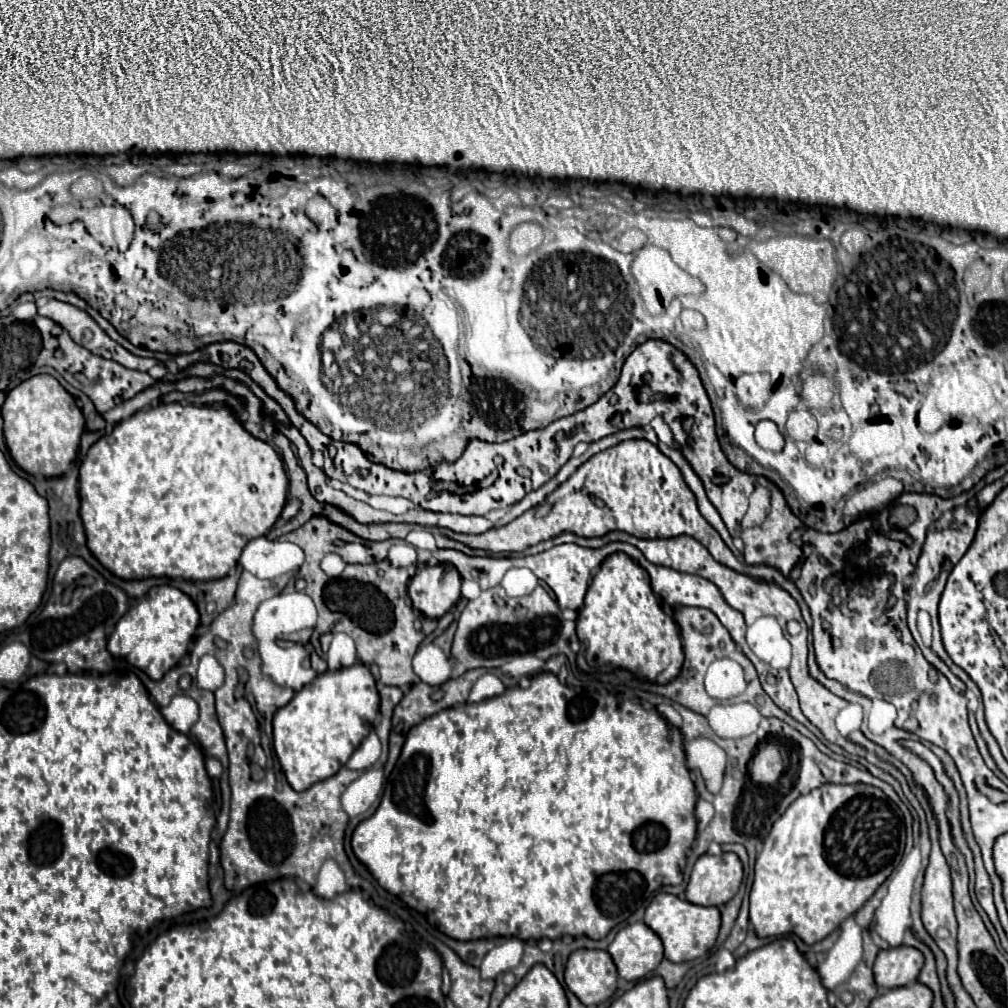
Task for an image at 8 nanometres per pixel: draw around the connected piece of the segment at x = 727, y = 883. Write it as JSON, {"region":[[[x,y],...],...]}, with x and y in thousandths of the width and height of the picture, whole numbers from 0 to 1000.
{"region":[[[697,847],[691,851],[688,859],[680,889],[684,895],[689,895],[691,899],[717,899],[731,887],[735,873],[737,859],[731,847]]]}

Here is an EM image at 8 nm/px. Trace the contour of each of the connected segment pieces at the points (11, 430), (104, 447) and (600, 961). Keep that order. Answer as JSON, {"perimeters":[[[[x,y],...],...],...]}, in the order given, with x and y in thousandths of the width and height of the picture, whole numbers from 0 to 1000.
{"perimeters":[[[[39,371],[39,373],[33,373],[29,377],[21,379],[17,385],[13,385],[7,391],[1,411],[5,417],[5,437],[7,437],[9,450],[21,466],[25,466],[27,470],[33,470],[33,472],[41,470],[45,474],[57,474],[68,466],[70,458],[76,452],[78,435],[84,427],[84,415],[82,415],[80,407],[76,405],[72,393],[53,373]]],[[[160,401],[148,407],[138,407],[130,415],[118,419],[108,431],[100,433],[90,444],[80,460],[78,472],[78,494],[80,494],[80,516],[86,530],[86,542],[94,554],[110,565],[114,571],[124,575],[142,575],[152,571],[182,573],[182,575],[215,575],[223,573],[229,563],[235,562],[241,542],[249,534],[263,532],[267,524],[275,518],[285,498],[285,470],[281,456],[269,440],[251,435],[241,421],[223,403],[180,403],[180,401]]],[[[570,942],[561,958],[561,976],[580,998],[592,998],[612,982],[612,960],[600,942]]]]}

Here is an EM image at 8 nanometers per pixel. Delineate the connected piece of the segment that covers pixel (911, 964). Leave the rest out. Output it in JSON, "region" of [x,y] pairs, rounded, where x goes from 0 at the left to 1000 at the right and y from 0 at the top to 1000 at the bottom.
{"region":[[[890,938],[876,942],[866,958],[868,976],[874,982],[902,978],[910,972],[914,958],[916,958],[916,946],[908,940]]]}

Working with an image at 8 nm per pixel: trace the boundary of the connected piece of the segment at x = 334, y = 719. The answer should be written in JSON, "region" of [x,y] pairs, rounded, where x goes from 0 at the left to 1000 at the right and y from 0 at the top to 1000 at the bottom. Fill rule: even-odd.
{"region":[[[350,659],[346,663],[316,669],[309,679],[293,687],[291,694],[279,704],[275,704],[271,712],[271,742],[289,782],[295,786],[301,786],[311,778],[324,774],[336,762],[340,762],[346,750],[350,748],[350,744],[366,728],[374,706],[376,706],[376,688],[374,688],[372,673],[366,661],[362,659]]]}

